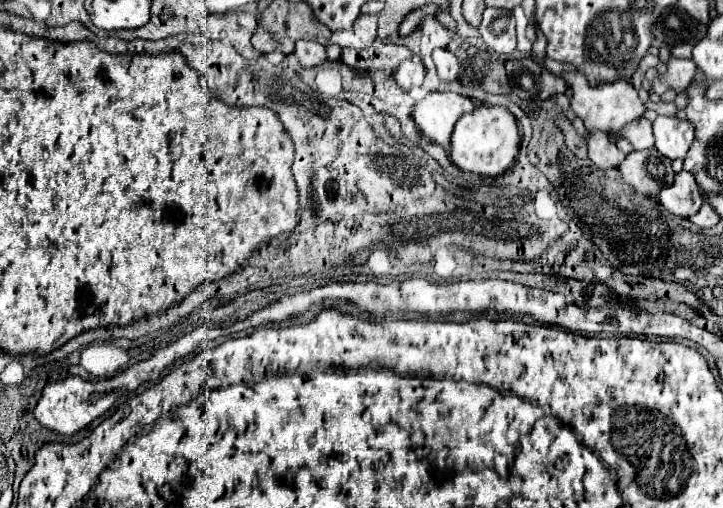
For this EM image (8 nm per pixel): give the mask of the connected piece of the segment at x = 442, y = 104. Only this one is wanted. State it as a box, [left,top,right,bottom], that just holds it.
[413,91,473,147]

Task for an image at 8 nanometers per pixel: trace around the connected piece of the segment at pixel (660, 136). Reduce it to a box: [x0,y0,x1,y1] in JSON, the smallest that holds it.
[653,115,693,159]

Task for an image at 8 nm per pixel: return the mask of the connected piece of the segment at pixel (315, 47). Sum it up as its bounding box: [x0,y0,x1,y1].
[295,39,327,67]

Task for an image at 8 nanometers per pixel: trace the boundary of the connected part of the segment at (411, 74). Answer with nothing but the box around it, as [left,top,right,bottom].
[395,55,425,91]

